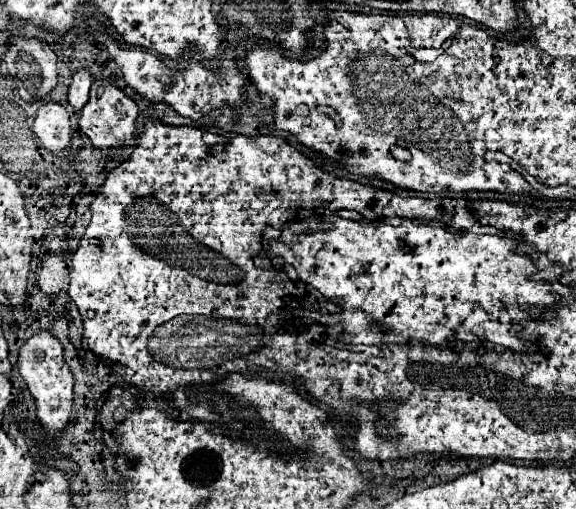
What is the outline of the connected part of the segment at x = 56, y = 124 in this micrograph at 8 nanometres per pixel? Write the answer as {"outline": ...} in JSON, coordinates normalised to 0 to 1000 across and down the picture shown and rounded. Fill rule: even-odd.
{"outline":[[[75,202],[61,230],[57,257],[78,293],[85,293],[92,305],[102,305],[123,281],[120,222],[99,202]]]}

